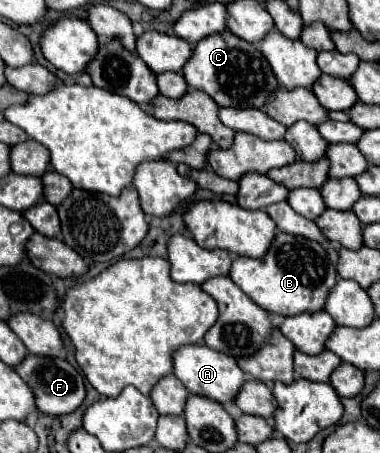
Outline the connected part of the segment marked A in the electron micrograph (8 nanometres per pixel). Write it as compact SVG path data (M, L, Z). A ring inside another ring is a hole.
M183 345L183 349L177 349L173 353L173 365L175 365L175 375L177 379L183 381L183 385L189 389L193 395L209 397L213 401L223 403L233 403L237 393L247 381L247 373L237 365L237 359L223 355L221 351L209 349L207 345Z

